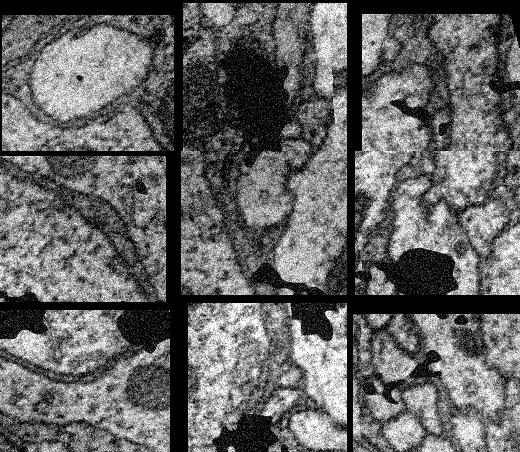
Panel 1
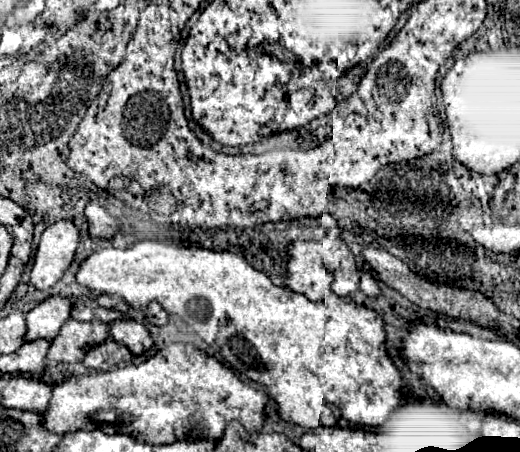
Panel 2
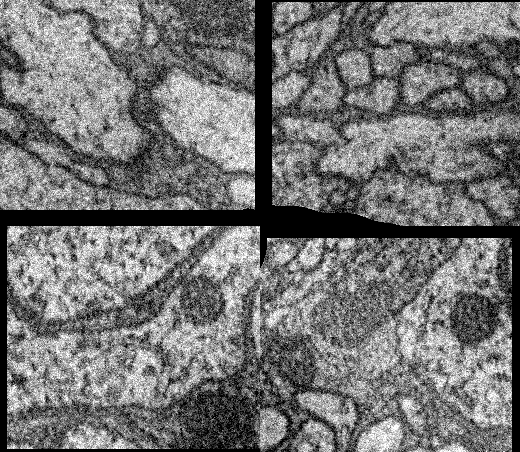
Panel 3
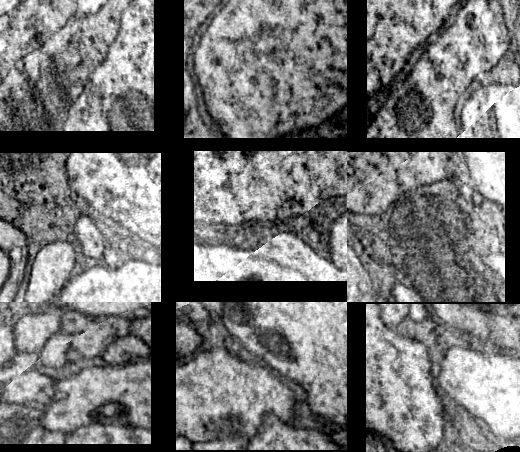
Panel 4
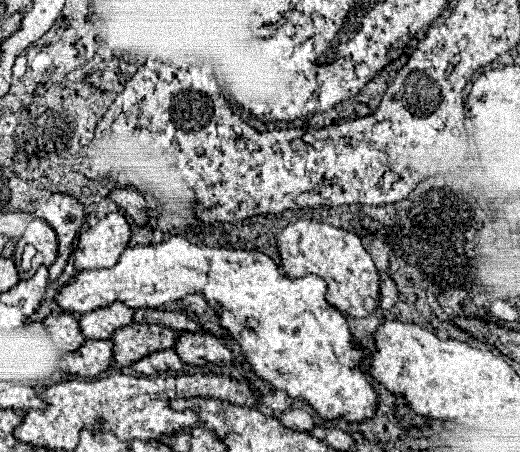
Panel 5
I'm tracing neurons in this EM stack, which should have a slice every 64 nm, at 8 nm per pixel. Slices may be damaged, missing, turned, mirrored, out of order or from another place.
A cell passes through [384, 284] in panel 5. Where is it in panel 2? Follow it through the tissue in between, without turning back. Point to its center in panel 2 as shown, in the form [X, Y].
[370, 288]

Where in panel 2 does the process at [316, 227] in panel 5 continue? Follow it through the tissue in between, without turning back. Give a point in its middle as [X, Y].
[312, 270]

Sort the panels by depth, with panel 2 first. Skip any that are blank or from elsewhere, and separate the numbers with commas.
2, 4, 1, 3, 5

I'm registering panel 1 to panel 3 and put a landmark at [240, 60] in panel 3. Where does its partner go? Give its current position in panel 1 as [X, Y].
[283, 39]

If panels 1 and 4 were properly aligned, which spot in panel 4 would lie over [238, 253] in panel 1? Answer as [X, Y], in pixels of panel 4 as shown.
[271, 218]

